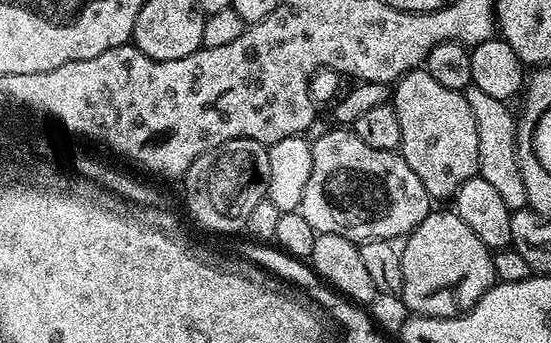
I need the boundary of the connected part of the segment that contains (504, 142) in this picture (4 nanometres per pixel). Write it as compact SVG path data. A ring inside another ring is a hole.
M474 84L463 90L463 95L470 103L470 111L474 111L474 123L478 127L478 176L491 183L506 207L513 211L525 208L528 203L526 183L522 183L522 175L516 158L516 123L517 118L508 110L509 106L503 101L486 95L486 91L478 91Z

